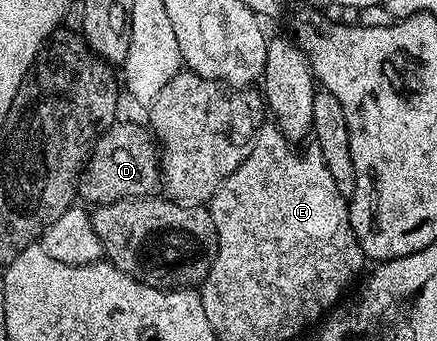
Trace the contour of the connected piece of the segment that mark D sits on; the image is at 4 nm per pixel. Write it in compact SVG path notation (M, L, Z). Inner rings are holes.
M118 120L105 130L86 157L77 180L78 195L93 202L94 207L106 206L124 198L148 198L158 189L161 177L159 143L148 125Z

